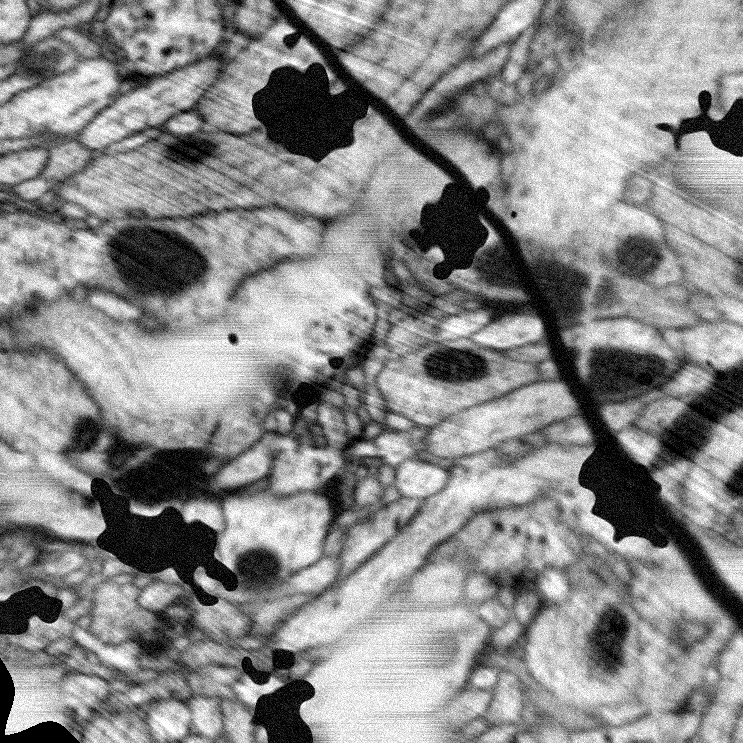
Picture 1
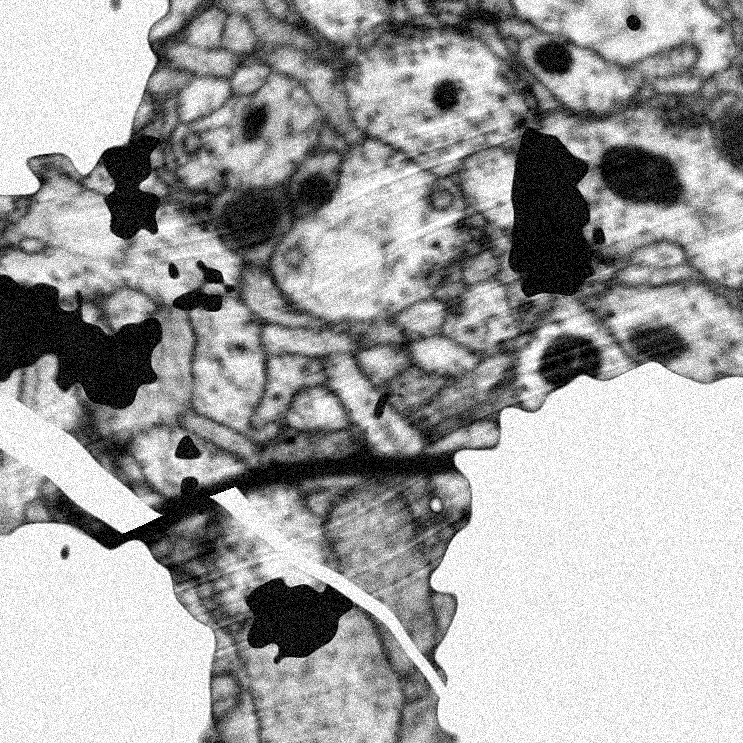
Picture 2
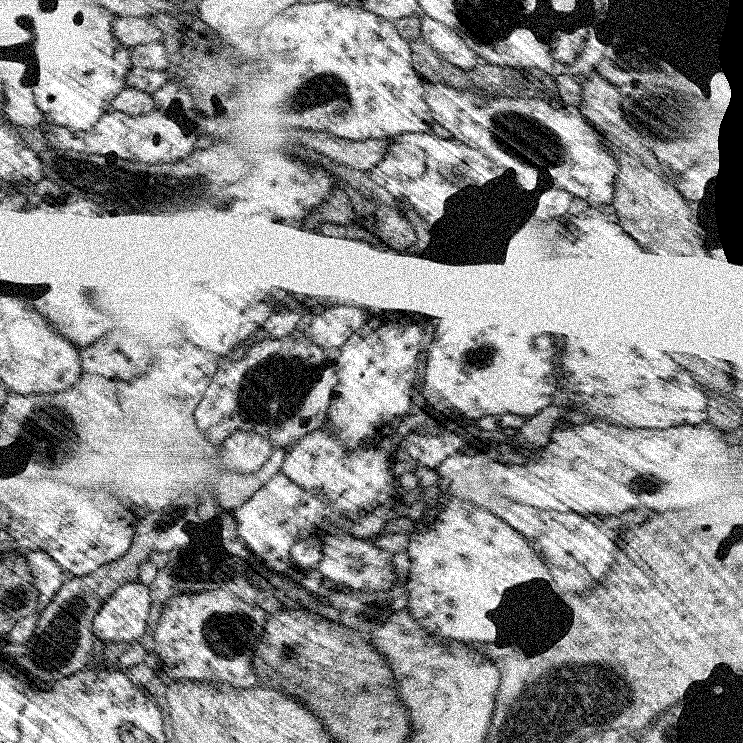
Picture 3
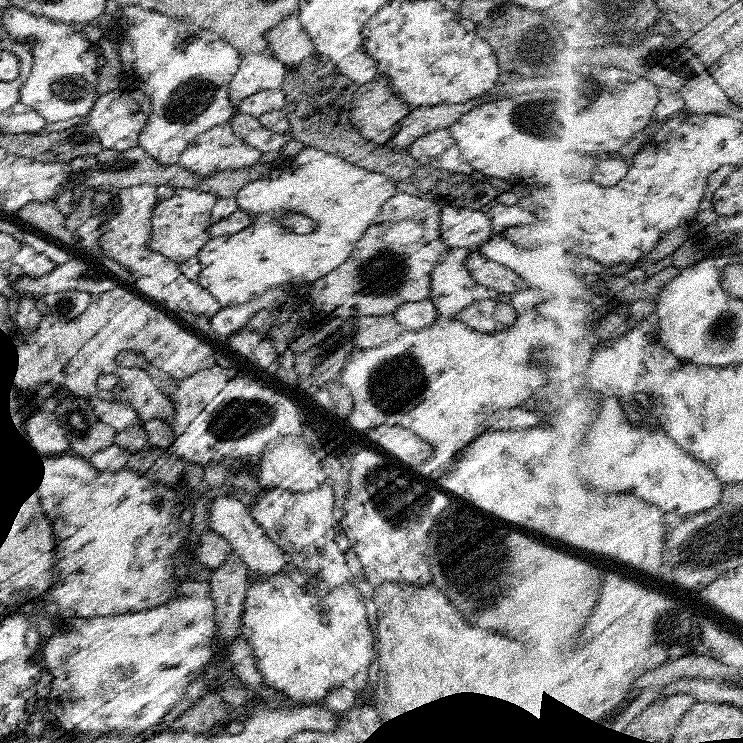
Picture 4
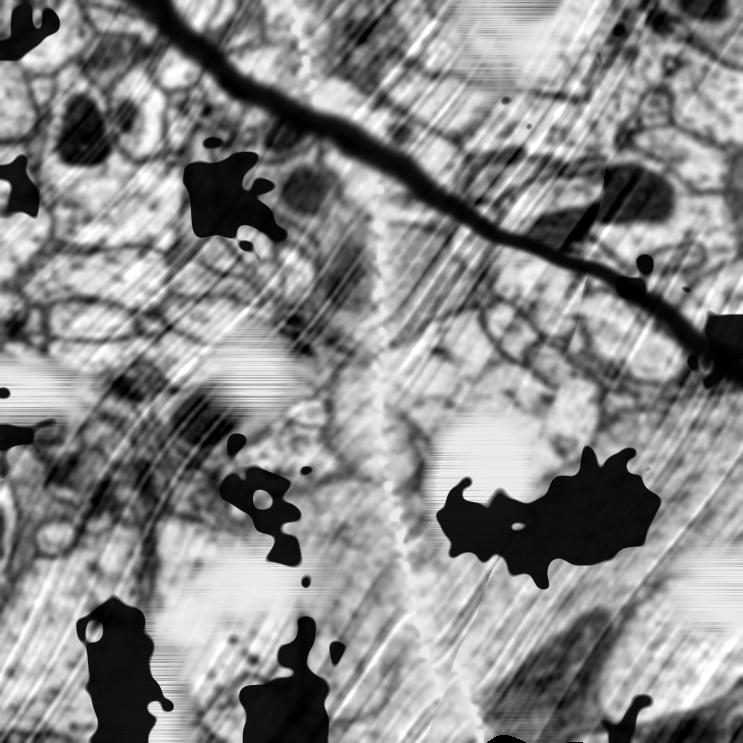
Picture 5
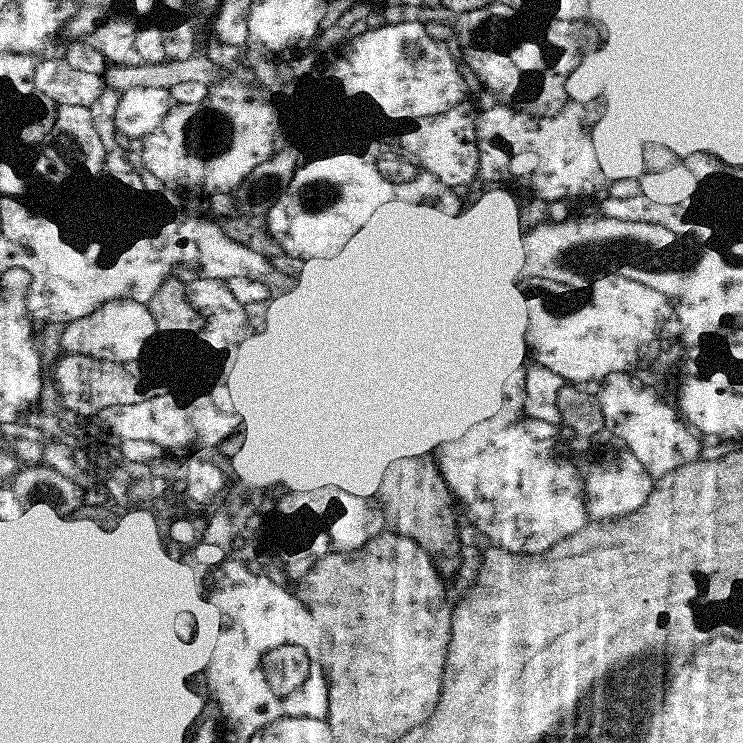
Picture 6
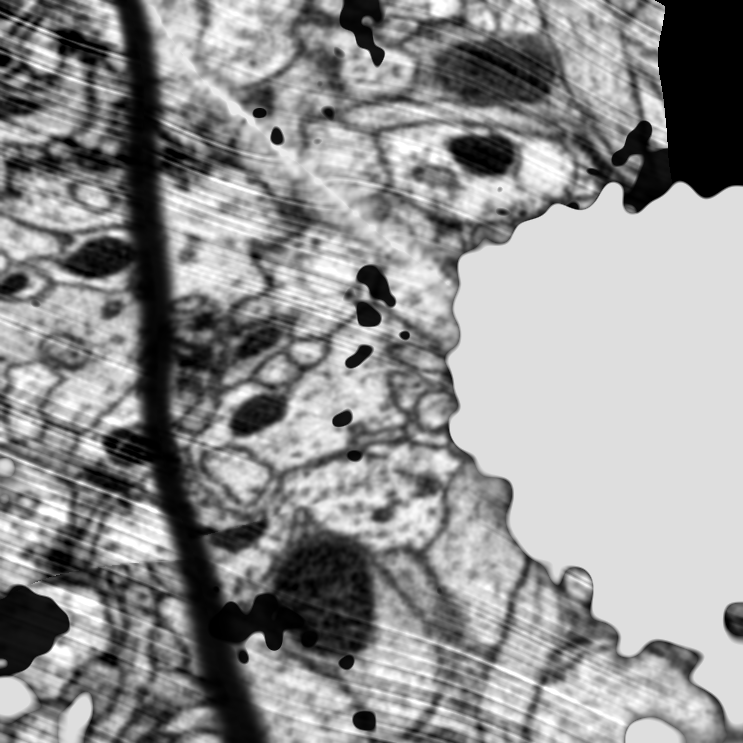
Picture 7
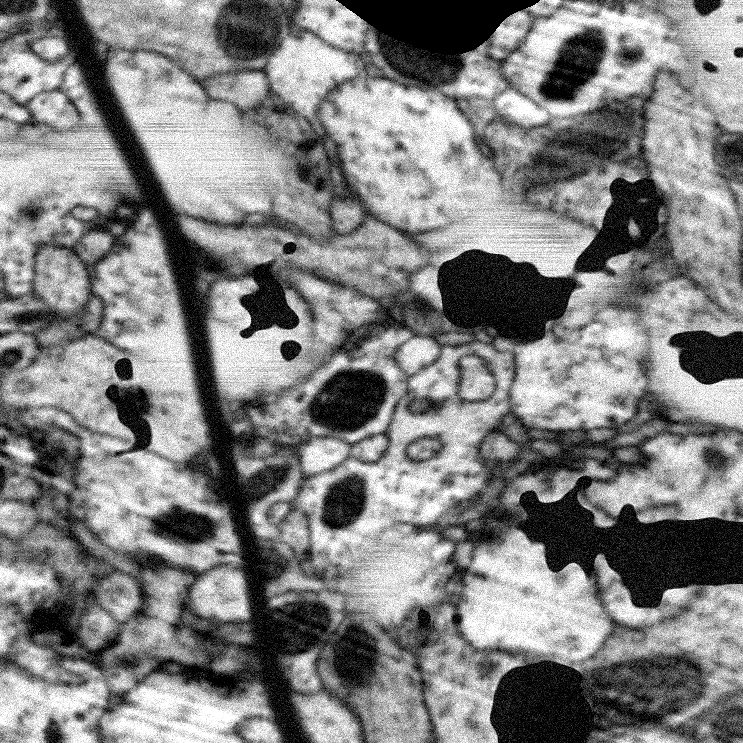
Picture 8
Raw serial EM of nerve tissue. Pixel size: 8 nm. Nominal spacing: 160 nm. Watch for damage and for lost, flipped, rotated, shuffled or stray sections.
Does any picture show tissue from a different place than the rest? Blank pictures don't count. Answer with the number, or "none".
1

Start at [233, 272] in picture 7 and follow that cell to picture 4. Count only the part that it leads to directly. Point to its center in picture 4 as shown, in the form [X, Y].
[236, 267]

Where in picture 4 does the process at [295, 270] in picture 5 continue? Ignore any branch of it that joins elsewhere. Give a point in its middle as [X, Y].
[375, 331]

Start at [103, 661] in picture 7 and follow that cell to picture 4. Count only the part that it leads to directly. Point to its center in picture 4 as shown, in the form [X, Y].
[209, 711]

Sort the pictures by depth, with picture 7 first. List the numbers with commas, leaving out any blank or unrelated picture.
7, 4, 8, 3, 2, 6, 5

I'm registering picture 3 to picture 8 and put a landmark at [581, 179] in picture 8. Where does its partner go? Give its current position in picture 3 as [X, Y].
[509, 122]

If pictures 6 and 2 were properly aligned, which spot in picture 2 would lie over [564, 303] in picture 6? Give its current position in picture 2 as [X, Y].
[561, 374]

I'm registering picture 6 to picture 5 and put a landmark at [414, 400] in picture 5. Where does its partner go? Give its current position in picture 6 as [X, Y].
[445, 461]

